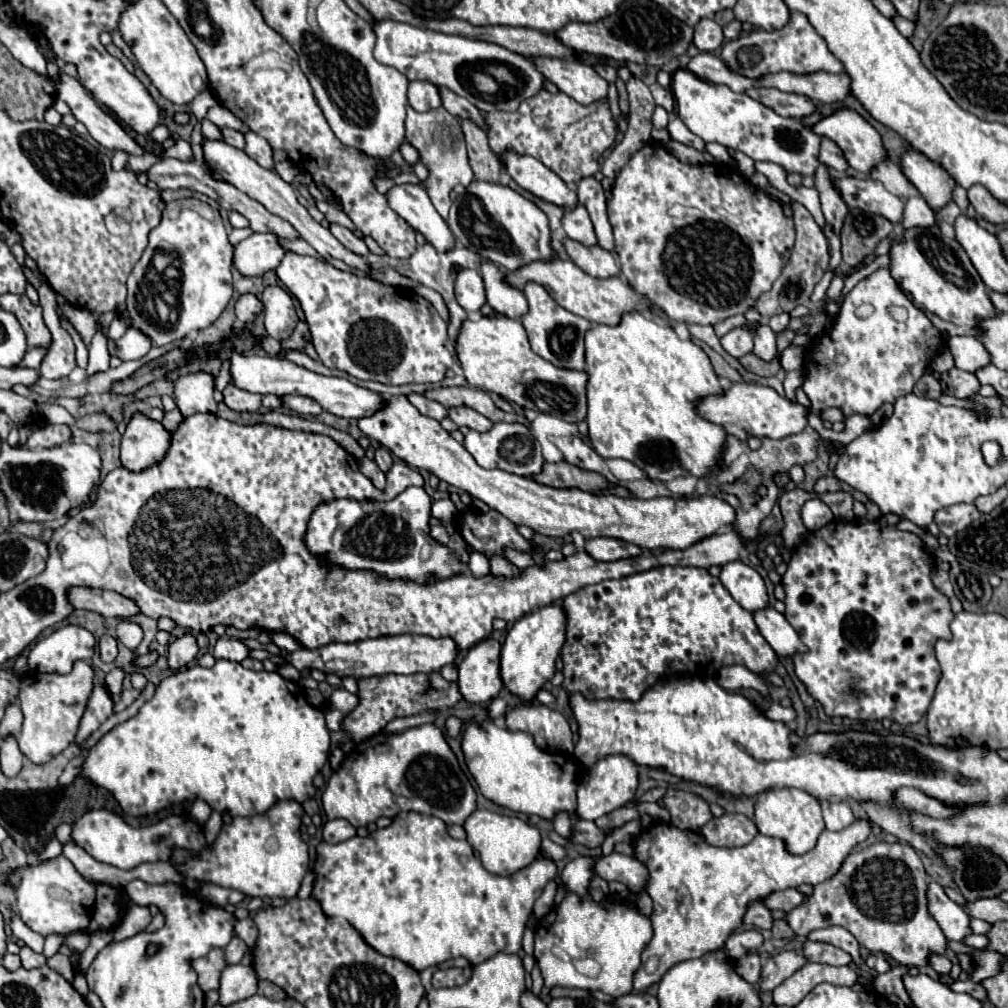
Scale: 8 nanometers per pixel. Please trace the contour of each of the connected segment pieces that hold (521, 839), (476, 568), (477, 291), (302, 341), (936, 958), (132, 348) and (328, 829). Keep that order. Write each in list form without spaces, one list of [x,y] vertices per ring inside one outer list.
[[[477,809],[465,821],[465,833],[471,847],[479,853],[483,867],[493,875],[513,875],[531,865],[541,853],[541,835],[535,827],[519,817],[507,816],[487,809]]]
[[[469,549],[469,569],[475,577],[481,577],[483,573],[489,573],[489,561],[483,553]]]
[[[463,269],[459,271],[457,279],[455,279],[455,297],[457,303],[467,311],[479,311],[485,303],[485,287],[483,287],[483,279],[479,275],[479,271],[475,269]]]
[[[299,321],[293,329],[293,333],[281,341],[281,351],[277,357],[285,357],[287,351],[305,351],[305,345],[311,343],[311,333],[309,333],[309,327],[305,321]]]
[[[929,953],[929,965],[937,971],[947,975],[951,971],[951,961],[945,955],[937,955],[937,953]]]
[[[129,327],[121,339],[117,339],[117,341],[109,339],[109,353],[113,357],[119,357],[121,361],[133,361],[133,359],[145,357],[149,353],[151,345],[153,345],[151,339],[143,331]]]
[[[335,819],[335,821],[327,821],[323,827],[323,841],[325,843],[343,843],[351,837],[355,837],[357,831],[349,821],[343,819]]]

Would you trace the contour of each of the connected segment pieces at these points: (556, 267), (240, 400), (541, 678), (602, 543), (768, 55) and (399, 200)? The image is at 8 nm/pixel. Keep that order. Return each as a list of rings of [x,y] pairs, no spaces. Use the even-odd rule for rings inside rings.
[[[549,259],[549,261],[533,261],[529,265],[523,265],[515,271],[509,271],[505,275],[505,281],[515,287],[521,289],[527,283],[539,283],[547,289],[547,293],[567,311],[591,321],[591,323],[605,323],[605,325],[617,325],[619,317],[625,311],[637,309],[637,311],[647,311],[649,303],[643,301],[643,297],[639,297],[639,293],[635,293],[635,289],[631,289],[623,279],[619,277],[607,277],[607,279],[597,279],[587,275],[583,269],[579,269],[573,261],[563,261],[563,259]]]
[[[229,383],[223,391],[223,403],[233,409],[233,411],[249,411],[249,413],[257,413],[261,409],[261,401],[263,395],[257,393],[247,393],[243,389],[237,389],[233,383]]]
[[[561,601],[539,607],[521,617],[519,621],[515,621],[505,637],[501,651],[503,685],[525,701],[533,699],[535,693],[541,689],[541,685],[553,677],[555,659],[559,657],[565,641],[567,641],[567,613]]]
[[[595,537],[585,543],[585,551],[595,559],[595,561],[619,561],[619,559],[629,559],[641,555],[641,547],[613,539],[613,537]]]
[[[791,11],[789,23],[777,31],[755,29],[745,37],[727,41],[723,45],[721,59],[725,59],[731,69],[747,77],[759,77],[759,75],[777,73],[777,71],[791,71],[799,75],[813,73],[813,71],[829,71],[829,73],[843,71],[843,63],[827,49],[825,39],[813,29],[809,19],[799,11]]]
[[[415,183],[393,185],[387,191],[387,203],[401,219],[405,219],[415,231],[425,235],[425,239],[431,241],[437,249],[455,247],[453,233],[449,231],[447,223],[435,211],[427,193],[419,185]]]

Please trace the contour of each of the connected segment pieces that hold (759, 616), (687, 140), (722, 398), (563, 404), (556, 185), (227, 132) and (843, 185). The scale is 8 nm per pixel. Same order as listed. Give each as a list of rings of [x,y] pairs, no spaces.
[[[771,607],[759,609],[753,613],[753,619],[755,619],[761,635],[777,651],[777,655],[789,655],[791,657],[797,651],[805,651],[805,645],[801,643],[797,631],[775,609],[771,609]]]
[[[673,117],[673,119],[669,121],[667,131],[669,131],[669,135],[671,135],[673,141],[679,141],[679,143],[683,143],[683,145],[691,145],[691,147],[695,147],[695,149],[705,149],[705,143],[703,143],[697,135],[693,135],[693,133],[683,125],[683,121],[681,121],[679,117]]]
[[[745,381],[731,383],[729,389],[723,389],[719,395],[707,395],[701,397],[695,411],[699,417],[721,425],[727,435],[733,435],[739,441],[747,441],[749,437],[771,437],[771,439],[783,439],[795,433],[801,433],[807,425],[807,411],[799,403],[791,403],[785,397],[779,397],[771,387],[763,385],[749,385]]]
[[[481,317],[479,321],[465,319],[457,335],[457,357],[471,387],[497,393],[523,409],[549,413],[569,423],[579,423],[587,415],[587,375],[583,371],[559,369],[549,361],[543,361],[531,349],[521,321],[509,317]]]
[[[505,153],[503,165],[519,187],[537,195],[539,199],[553,203],[561,209],[577,207],[579,203],[577,193],[571,191],[557,173],[547,169],[535,157],[519,157],[517,153]]]
[[[221,129],[221,133],[225,137],[225,143],[229,143],[229,145],[233,145],[237,149],[245,149],[245,137],[243,137],[243,133],[233,131],[233,129]]]
[[[833,177],[837,191],[849,209],[863,209],[867,213],[879,213],[891,223],[903,219],[903,203],[897,195],[889,193],[883,183],[875,179],[857,179],[857,177]]]

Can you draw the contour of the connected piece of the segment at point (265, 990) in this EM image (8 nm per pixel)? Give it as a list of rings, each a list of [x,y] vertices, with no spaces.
[[[261,981],[259,983],[259,991],[257,991],[259,995],[265,995],[265,997],[269,997],[269,999],[285,999],[287,995],[277,987],[277,985],[273,985],[273,983],[269,983],[269,981]]]

